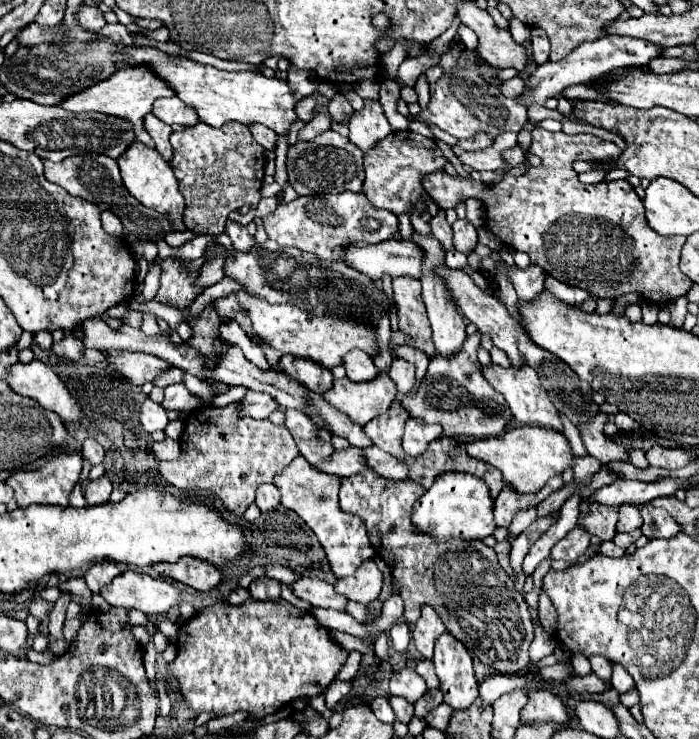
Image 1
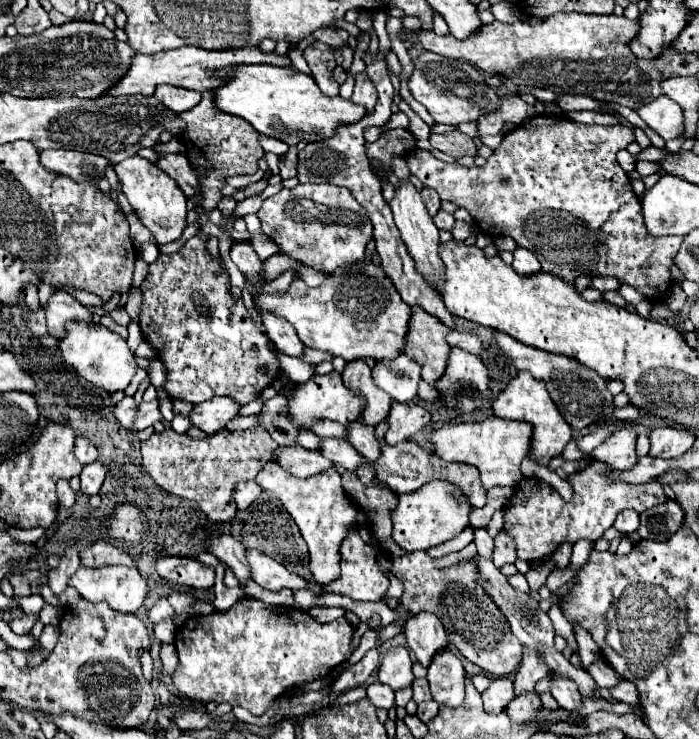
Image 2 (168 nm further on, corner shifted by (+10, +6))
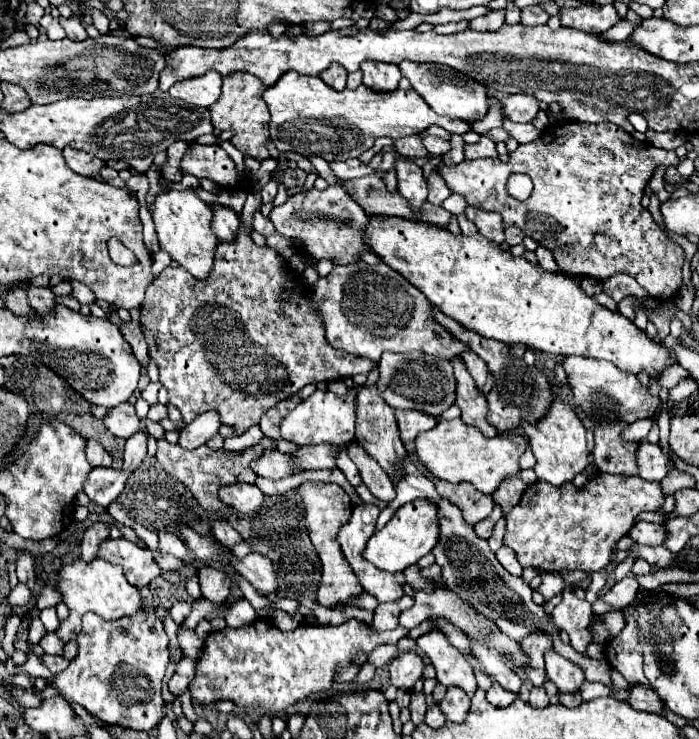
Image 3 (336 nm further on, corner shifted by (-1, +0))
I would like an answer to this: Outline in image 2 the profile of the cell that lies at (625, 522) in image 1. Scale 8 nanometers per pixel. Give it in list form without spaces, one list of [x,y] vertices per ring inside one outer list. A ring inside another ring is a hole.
[[[622,511],[622,513],[618,513],[618,517],[614,521],[614,529],[618,529],[620,533],[626,533],[626,535],[636,531],[638,525],[640,525],[640,517],[636,511]]]

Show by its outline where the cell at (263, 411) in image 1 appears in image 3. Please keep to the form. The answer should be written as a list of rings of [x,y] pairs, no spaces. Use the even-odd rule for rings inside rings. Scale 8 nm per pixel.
[[[203,413],[199,415],[193,423],[185,425],[183,431],[179,433],[179,445],[183,449],[195,449],[205,445],[211,437],[217,435],[221,423],[219,423],[219,415],[215,413]]]

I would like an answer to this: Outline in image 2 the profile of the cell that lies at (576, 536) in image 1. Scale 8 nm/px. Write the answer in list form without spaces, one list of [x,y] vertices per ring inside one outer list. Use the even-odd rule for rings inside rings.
[[[564,541],[564,545],[558,545],[556,551],[552,553],[556,567],[566,567],[570,561],[570,555],[572,555],[572,543],[570,541]]]

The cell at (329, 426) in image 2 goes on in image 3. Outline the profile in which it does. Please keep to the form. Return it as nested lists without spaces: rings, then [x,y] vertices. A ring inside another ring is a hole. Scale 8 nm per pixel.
[[[353,443],[353,445],[349,445],[347,453],[351,455],[353,463],[359,467],[363,483],[369,487],[373,497],[377,497],[379,501],[385,501],[385,503],[393,501],[395,499],[395,487],[391,487],[387,473],[377,463],[373,463],[371,457],[367,457],[363,447],[359,447],[359,443]]]

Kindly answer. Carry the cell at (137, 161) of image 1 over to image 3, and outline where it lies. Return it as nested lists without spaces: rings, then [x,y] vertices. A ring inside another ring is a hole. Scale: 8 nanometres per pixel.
[[[173,189],[161,193],[157,195],[153,205],[153,221],[161,249],[167,251],[173,261],[185,267],[199,281],[207,281],[211,277],[215,247],[219,245],[217,235],[211,231],[211,219],[213,219],[211,207],[205,201],[201,201],[193,191]]]

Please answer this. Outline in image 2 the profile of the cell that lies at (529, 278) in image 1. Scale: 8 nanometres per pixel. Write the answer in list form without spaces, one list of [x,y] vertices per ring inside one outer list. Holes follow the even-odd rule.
[[[516,249],[514,251],[514,261],[512,261],[512,267],[520,273],[520,275],[536,275],[540,271],[540,263],[538,259],[526,251],[526,249]]]

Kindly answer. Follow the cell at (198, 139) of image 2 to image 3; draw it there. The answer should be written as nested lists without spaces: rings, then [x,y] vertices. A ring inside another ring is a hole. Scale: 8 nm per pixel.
[[[235,71],[233,75],[227,75],[223,79],[223,93],[219,97],[219,101],[215,101],[211,105],[211,117],[213,117],[213,125],[219,131],[225,129],[235,129],[237,135],[231,137],[231,143],[241,151],[247,153],[251,157],[255,157],[257,161],[263,161],[269,157],[269,151],[265,147],[265,141],[269,137],[269,111],[267,105],[263,101],[263,91],[267,87],[263,87],[263,81],[259,81],[259,77],[247,73],[247,71]]]

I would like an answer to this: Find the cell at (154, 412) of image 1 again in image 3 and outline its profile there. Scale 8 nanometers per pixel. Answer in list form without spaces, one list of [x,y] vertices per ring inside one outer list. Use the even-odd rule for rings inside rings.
[[[123,403],[115,409],[109,409],[105,419],[103,419],[103,425],[115,435],[115,437],[121,437],[121,439],[129,439],[133,433],[139,431],[139,417],[133,409],[131,403]]]

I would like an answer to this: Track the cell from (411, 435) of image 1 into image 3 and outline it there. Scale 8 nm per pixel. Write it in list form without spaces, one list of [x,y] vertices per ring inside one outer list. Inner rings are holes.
[[[395,411],[395,419],[397,419],[397,427],[403,443],[411,443],[415,435],[427,429],[433,429],[437,423],[435,419],[423,415],[421,411]]]

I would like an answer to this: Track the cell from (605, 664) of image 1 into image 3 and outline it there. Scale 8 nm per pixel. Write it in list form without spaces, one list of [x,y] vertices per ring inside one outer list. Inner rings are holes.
[[[633,685],[629,689],[627,703],[639,711],[647,711],[655,715],[663,715],[665,711],[665,705],[659,699],[659,695],[655,695],[655,691],[651,691],[651,687],[645,687],[645,685]]]

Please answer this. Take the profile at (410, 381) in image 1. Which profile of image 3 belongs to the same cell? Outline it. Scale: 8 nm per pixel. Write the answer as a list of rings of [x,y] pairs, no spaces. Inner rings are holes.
[[[411,351],[411,353],[383,353],[379,359],[379,393],[383,401],[393,409],[415,409],[435,419],[441,417],[451,405],[455,405],[455,375],[449,361]]]

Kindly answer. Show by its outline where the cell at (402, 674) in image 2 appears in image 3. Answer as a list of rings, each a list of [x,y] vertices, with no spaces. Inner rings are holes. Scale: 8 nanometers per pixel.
[[[399,653],[395,659],[389,663],[389,675],[391,683],[397,689],[407,689],[411,691],[415,681],[423,675],[423,659],[417,653]]]

